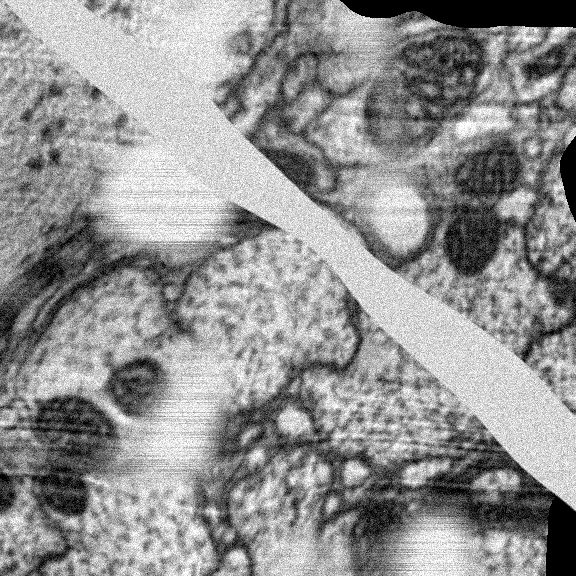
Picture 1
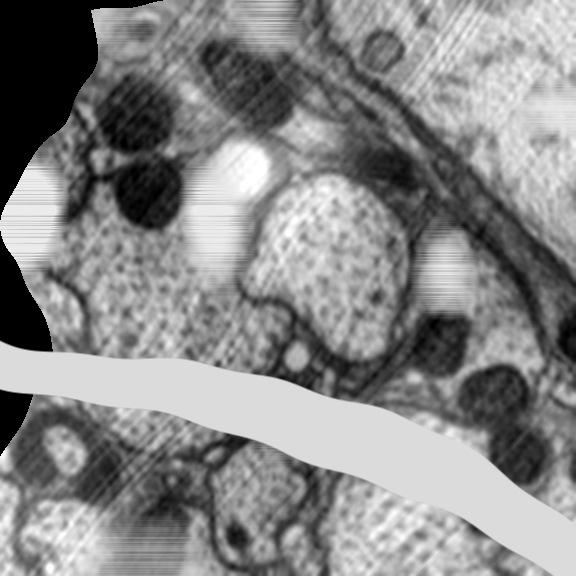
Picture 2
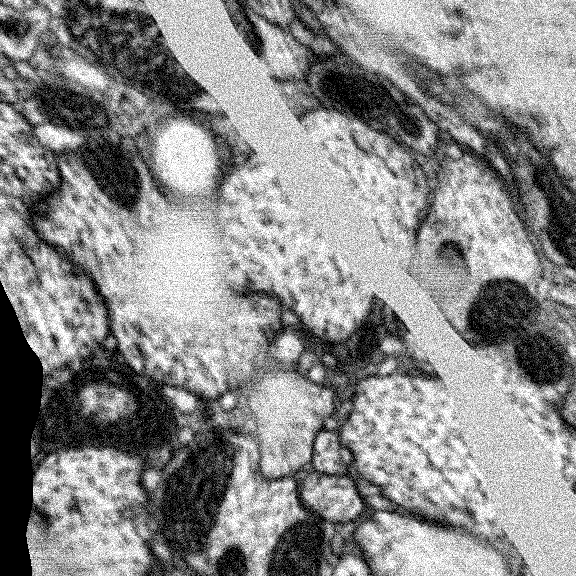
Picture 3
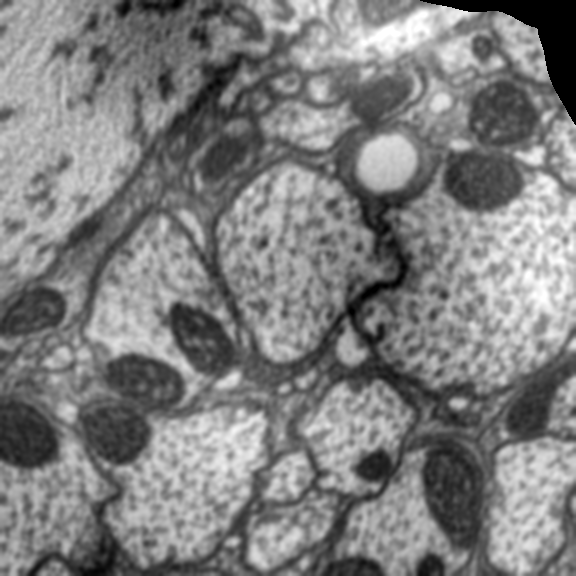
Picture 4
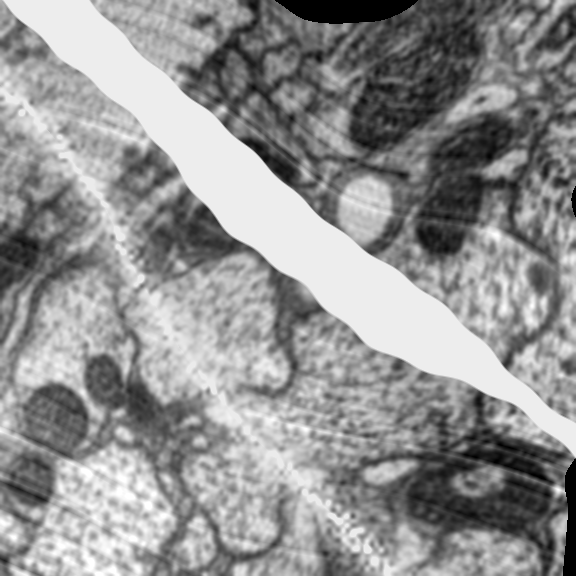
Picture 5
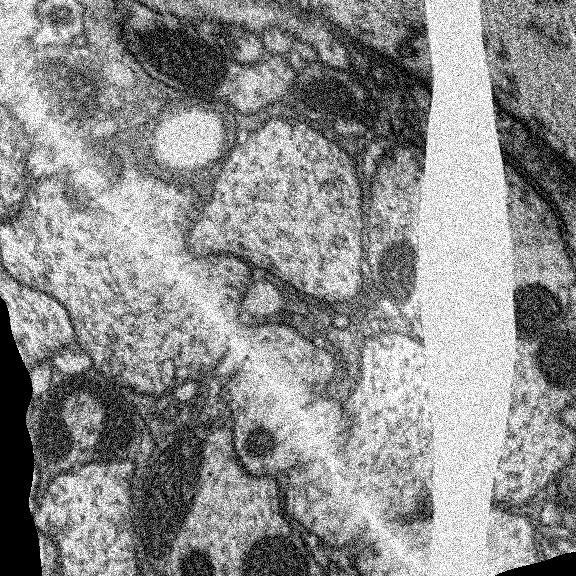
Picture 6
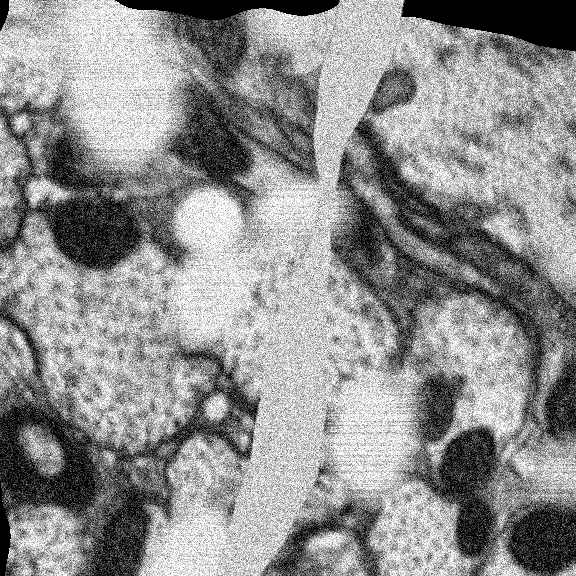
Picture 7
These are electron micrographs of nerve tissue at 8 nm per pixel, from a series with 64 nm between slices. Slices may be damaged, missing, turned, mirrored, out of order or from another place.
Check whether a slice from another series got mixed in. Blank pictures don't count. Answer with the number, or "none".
none

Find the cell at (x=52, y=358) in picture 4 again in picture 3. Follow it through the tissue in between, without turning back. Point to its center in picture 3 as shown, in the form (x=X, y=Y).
(x=564, y=295)

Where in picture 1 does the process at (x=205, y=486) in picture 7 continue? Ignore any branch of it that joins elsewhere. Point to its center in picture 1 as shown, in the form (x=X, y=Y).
(x=281, y=510)

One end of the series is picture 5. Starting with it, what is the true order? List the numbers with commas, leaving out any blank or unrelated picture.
5, 1, 3, 7, 2, 6, 4

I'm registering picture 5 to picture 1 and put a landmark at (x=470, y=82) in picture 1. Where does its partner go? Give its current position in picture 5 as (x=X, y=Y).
(x=462, y=74)

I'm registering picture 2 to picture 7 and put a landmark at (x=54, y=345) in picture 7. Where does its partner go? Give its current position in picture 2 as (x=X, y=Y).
(x=111, y=307)

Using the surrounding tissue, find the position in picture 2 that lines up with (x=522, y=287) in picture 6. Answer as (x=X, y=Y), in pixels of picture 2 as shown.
(x=489, y=369)

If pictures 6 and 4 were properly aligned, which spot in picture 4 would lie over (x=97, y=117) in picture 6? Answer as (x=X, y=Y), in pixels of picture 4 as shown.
(x=467, y=135)

